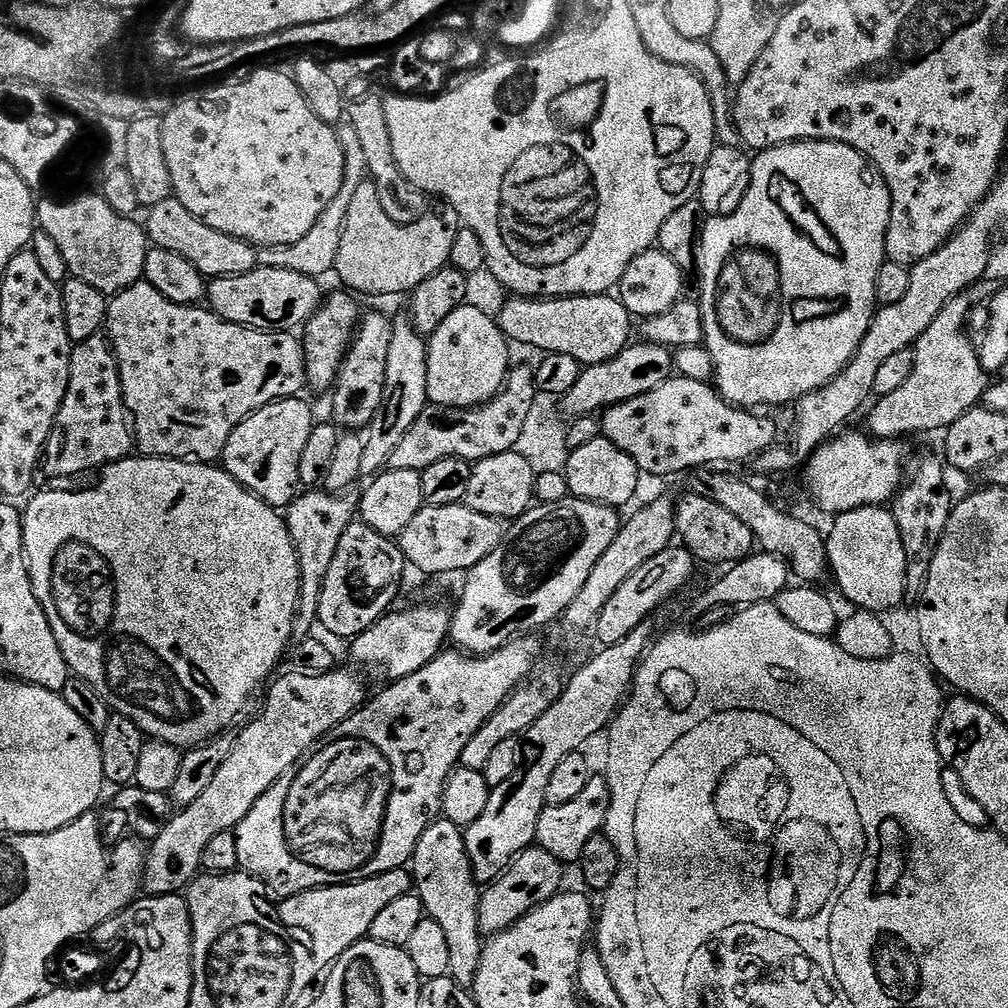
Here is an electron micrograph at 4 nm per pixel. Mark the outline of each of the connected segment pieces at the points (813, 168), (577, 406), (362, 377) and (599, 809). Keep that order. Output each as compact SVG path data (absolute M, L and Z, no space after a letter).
M798 140L794 144L780 144L777 148L763 149L757 156L760 157L752 160L752 180L738 210L729 216L711 217L705 223L698 241L698 303L700 321L704 324L702 344L714 362L716 391L729 404L745 410L764 410L767 404L795 405L803 396L829 384L851 362L878 311L874 282L878 278L878 270L886 263L884 243L888 223L894 219L892 195L886 182L868 163L868 159L848 144L839 144L833 140Z
M647 342L629 343L610 362L589 364L581 371L578 382L562 398L562 412L565 417L590 416L603 413L615 404L638 398L658 386L662 386L674 375L674 356L669 349Z
M372 312L361 319L356 334L352 338L352 345L344 355L344 361L340 367L340 373L336 375L336 382L331 389L332 396L332 416L337 428L347 430L349 433L356 434L361 430L367 429L372 423L372 419L378 414L382 406L382 394L386 386L386 354L390 351L390 338L392 337L392 320L384 317L380 312Z
M592 775L586 790L582 790L578 798L573 798L570 802L562 802L562 806L549 804L544 807L538 818L536 844L542 850L546 850L546 854L554 854L554 858L558 858L561 864L575 865L582 858L582 850L586 850L586 842L590 842L590 838L604 832L604 823L608 817L611 801L607 775Z

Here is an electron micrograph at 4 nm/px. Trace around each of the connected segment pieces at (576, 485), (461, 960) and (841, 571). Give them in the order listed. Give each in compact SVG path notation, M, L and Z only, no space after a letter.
M602 434L594 442L586 442L586 446L571 449L563 473L569 493L575 499L598 502L617 510L624 510L635 498L640 480L642 481L640 467L634 462L634 458L618 450L618 446L614 446L614 442L610 442Z
M437 818L418 838L418 846L410 861L415 895L424 903L427 919L438 922L446 933L450 946L450 970L448 975L463 988L471 989L476 982L478 966L482 966L484 944L480 930L481 889L472 873L470 844L465 829L454 822Z
M887 507L859 508L849 512L839 513L835 517L832 529L826 532L828 545L828 566L831 579L836 579L840 592L852 603L856 610L883 614L905 603L906 582L906 553L902 548L902 535L898 530L898 522Z

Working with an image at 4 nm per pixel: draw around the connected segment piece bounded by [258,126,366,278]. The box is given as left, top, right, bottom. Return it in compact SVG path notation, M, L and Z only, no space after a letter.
M344 126L338 132L340 145L344 151L344 185L340 193L330 202L328 211L314 222L310 234L302 238L302 242L291 244L285 248L265 248L259 253L258 260L265 268L281 268L282 270L294 270L298 274L306 274L313 278L320 278L323 272L331 273L336 267L338 258L338 242L344 225L344 215L348 209L350 198L354 190L366 178L364 159L362 158L362 146L358 143L358 134L350 126Z

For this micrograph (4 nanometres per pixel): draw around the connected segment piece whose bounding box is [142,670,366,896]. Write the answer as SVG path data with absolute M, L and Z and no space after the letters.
M293 670L287 672L285 676L277 675L271 681L272 689L260 716L254 717L238 732L230 758L222 762L209 788L198 794L190 806L179 809L165 823L158 838L151 841L144 861L142 885L147 895L183 893L201 875L202 854L206 854L206 845L217 834L235 830L242 818L250 814L254 802L258 802L258 798L262 798L262 794L266 794L266 790L270 790L270 786L278 782L278 778L282 778L294 762L301 760L327 732L346 722L346 718L360 711L366 703L364 684L355 676L355 671L333 670L316 678Z

